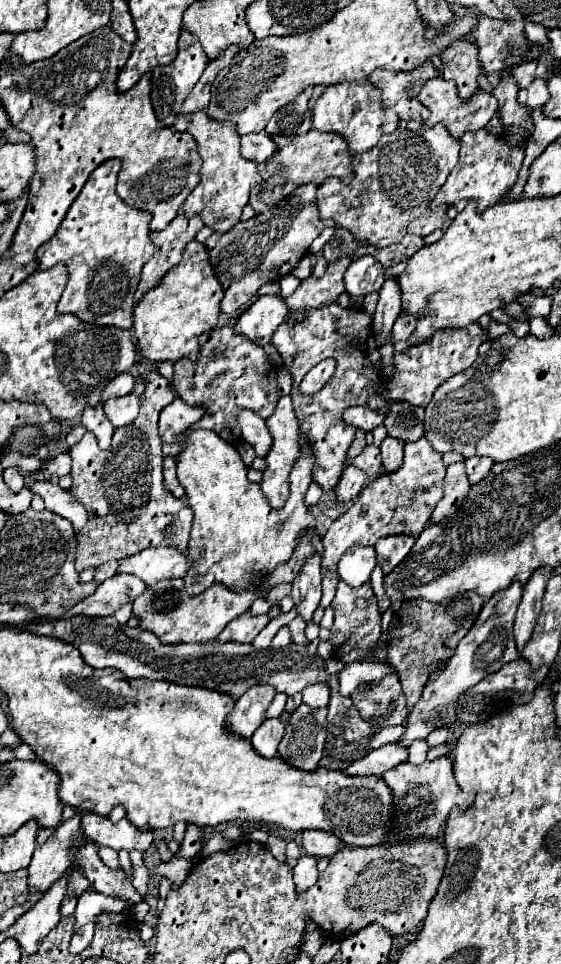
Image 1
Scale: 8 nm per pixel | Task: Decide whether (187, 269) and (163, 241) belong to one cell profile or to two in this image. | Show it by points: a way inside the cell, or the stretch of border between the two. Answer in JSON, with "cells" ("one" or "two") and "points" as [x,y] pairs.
{"cells":"two","points":[[134,308],[138,307],[141,299],[152,288],[159,286],[162,278],[174,266],[180,263],[185,247],[195,239]]}

